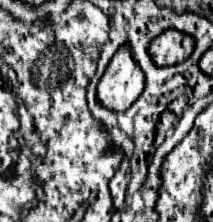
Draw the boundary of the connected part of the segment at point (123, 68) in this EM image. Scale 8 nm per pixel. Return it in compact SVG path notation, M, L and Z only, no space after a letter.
M121 45L113 59L109 61L105 75L97 87L99 101L111 111L127 111L133 101L143 93L145 75L133 55L129 53L129 45Z

